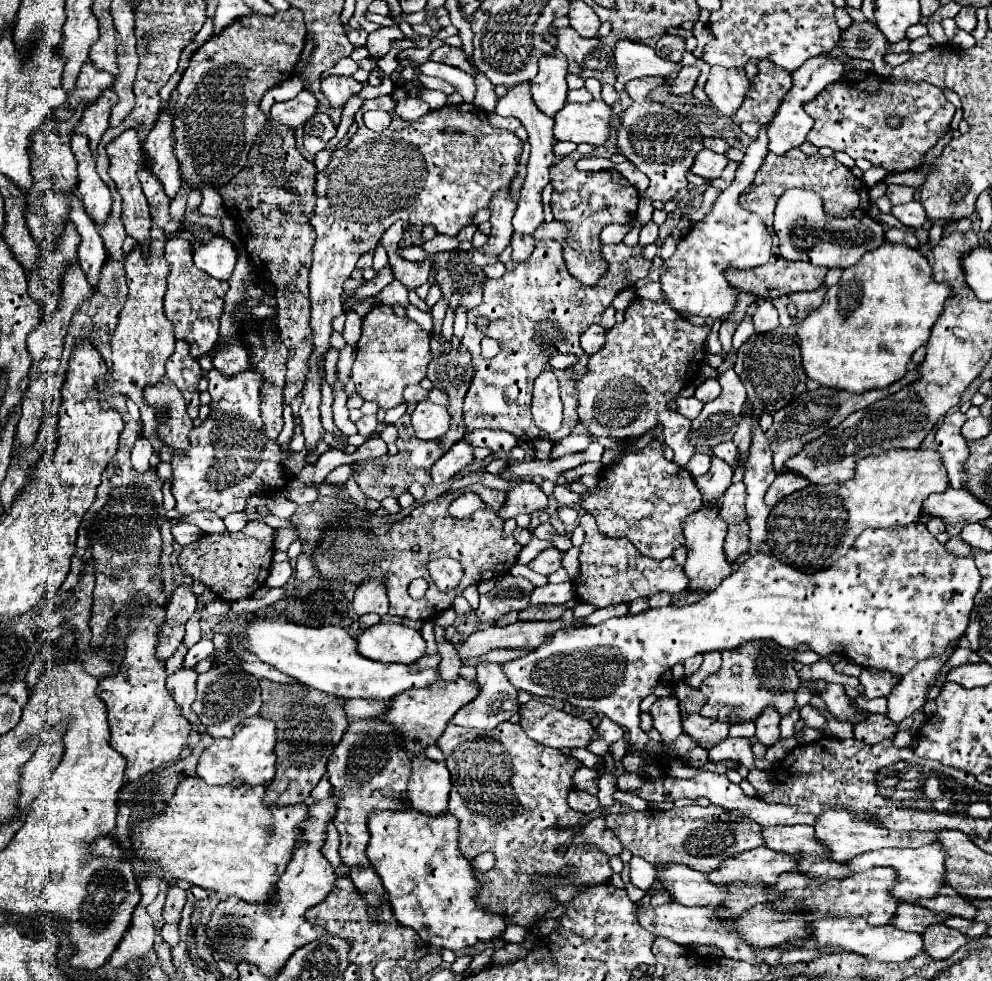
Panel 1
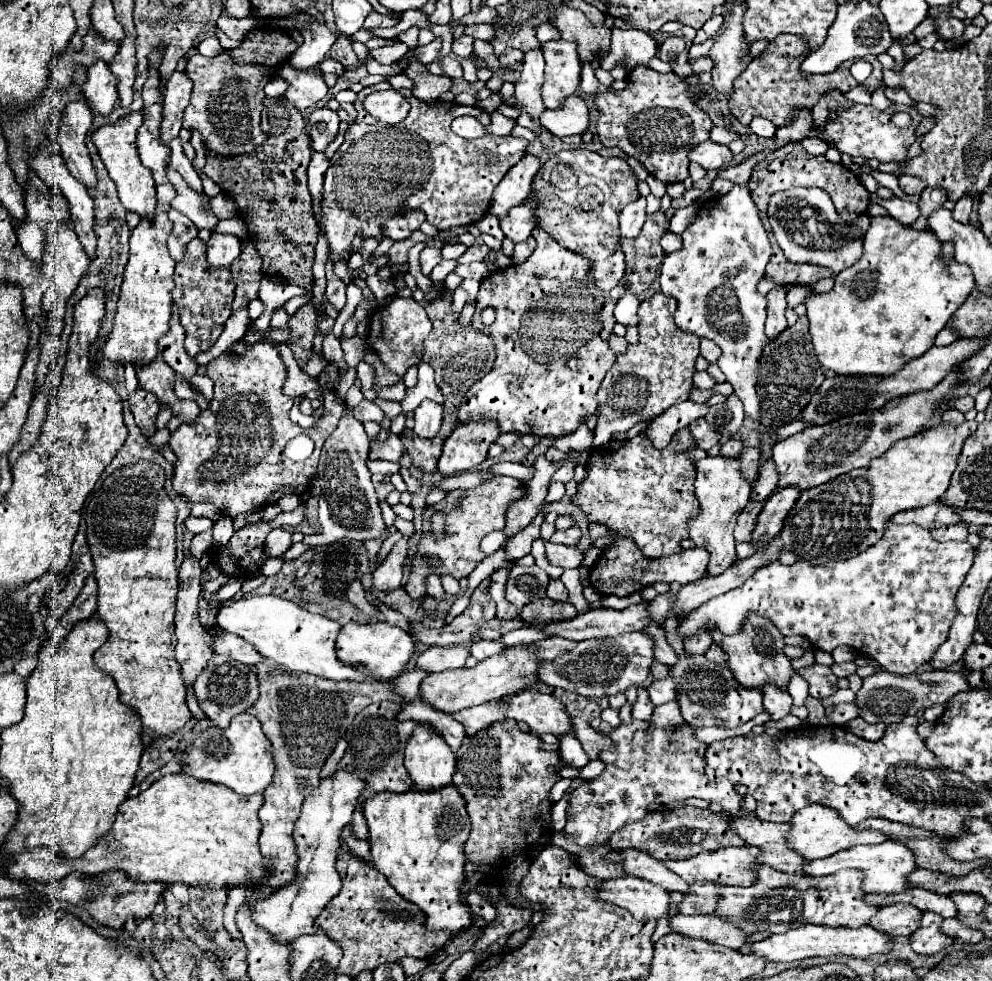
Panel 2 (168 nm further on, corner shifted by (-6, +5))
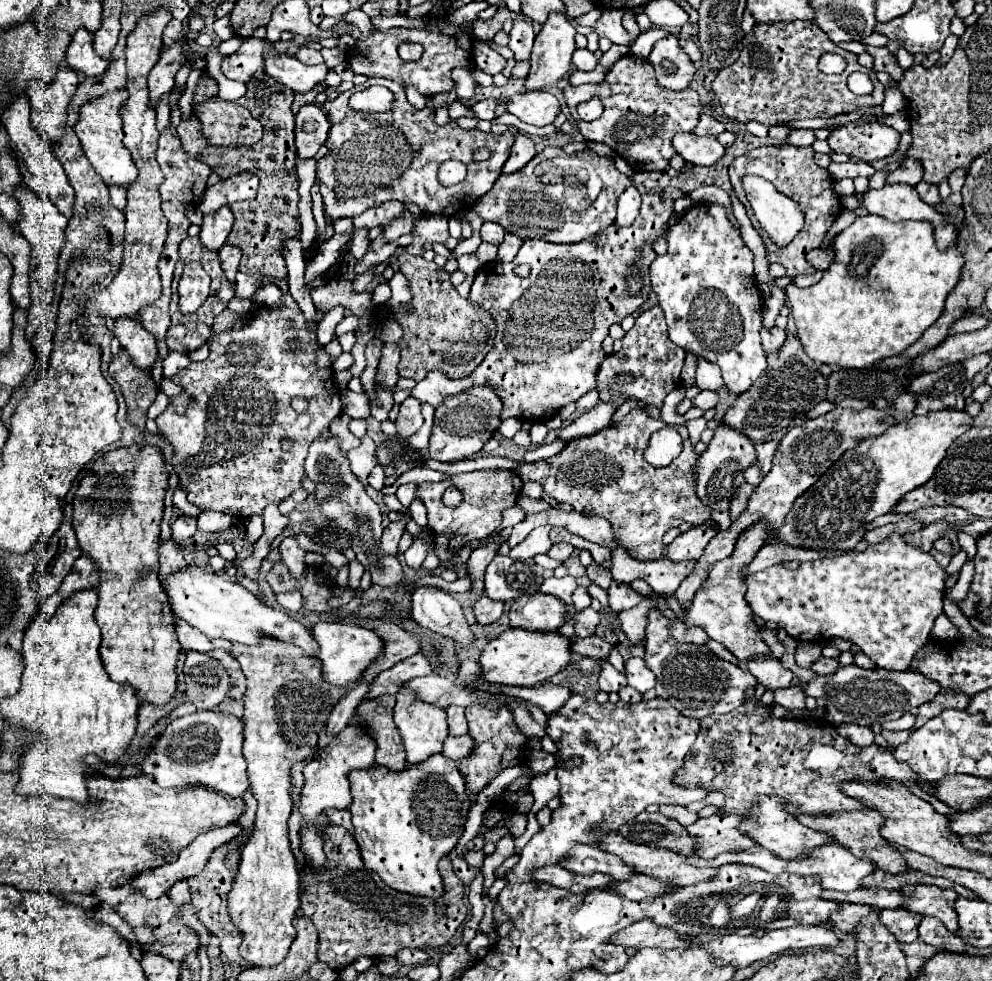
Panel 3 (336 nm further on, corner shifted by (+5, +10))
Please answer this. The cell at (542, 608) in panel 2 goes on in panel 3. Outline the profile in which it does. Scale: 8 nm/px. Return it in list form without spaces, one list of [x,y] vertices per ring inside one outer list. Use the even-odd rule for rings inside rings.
[[[524,594],[514,600],[508,618],[510,626],[532,632],[556,632],[566,622],[568,606],[548,594]]]

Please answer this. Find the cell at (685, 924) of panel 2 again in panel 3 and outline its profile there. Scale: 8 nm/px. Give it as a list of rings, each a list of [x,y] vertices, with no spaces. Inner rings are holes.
[[[640,920],[620,934],[612,936],[612,942],[624,948],[646,948],[646,946],[660,946],[660,948],[688,948],[690,942],[670,928],[654,926],[650,920]]]

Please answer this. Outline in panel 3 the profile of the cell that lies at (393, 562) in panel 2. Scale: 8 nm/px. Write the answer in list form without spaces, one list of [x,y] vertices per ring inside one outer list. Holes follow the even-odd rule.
[[[402,508],[398,510],[400,514],[404,514],[408,520],[394,520],[386,526],[384,534],[382,534],[382,550],[388,552],[388,554],[398,554],[398,542],[406,530],[406,524],[412,520],[412,514],[408,508]]]

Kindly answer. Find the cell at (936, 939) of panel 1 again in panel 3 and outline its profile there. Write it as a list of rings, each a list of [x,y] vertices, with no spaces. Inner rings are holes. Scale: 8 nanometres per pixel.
[[[896,908],[896,910],[882,910],[878,916],[880,922],[896,936],[898,942],[914,942],[918,938],[920,914]]]

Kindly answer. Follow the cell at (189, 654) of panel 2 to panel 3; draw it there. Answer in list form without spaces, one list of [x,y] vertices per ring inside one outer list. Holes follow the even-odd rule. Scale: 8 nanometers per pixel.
[[[160,540],[160,574],[170,574],[174,570],[180,570],[187,566],[182,550],[176,546],[176,542],[170,540]]]

